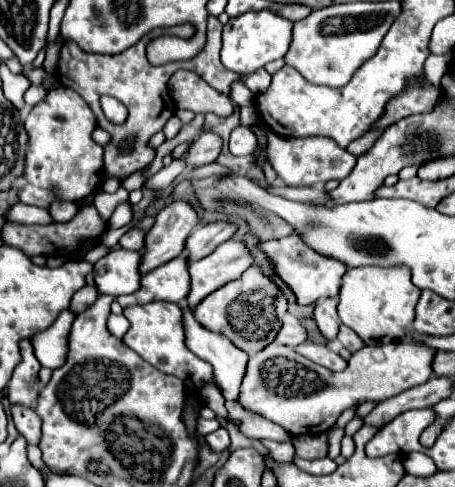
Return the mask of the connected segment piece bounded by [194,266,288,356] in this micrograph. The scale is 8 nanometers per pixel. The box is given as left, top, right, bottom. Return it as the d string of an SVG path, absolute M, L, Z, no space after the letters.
M250 266L238 280L232 280L206 296L194 310L194 316L210 332L220 332L232 340L248 356L264 350L276 340L276 334L282 328L282 318L288 310L286 298L278 292L274 282L258 268Z

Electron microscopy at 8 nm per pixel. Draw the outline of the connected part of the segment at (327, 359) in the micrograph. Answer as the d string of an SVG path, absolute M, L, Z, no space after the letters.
M300 344L294 348L296 352L300 352L300 356L306 356L308 360L328 368L328 370L344 370L346 368L346 362L328 346L324 344Z

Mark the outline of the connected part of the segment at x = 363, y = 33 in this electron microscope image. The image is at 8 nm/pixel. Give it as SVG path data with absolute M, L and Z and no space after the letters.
M350 2L314 10L308 18L294 24L292 44L284 60L312 84L344 86L352 72L378 50L398 14L400 2Z

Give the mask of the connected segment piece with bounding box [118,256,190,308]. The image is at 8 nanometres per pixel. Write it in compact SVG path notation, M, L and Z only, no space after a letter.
M178 256L156 270L148 272L140 280L140 290L128 296L120 296L118 304L122 308L128 308L132 304L148 304L154 300L166 300L166 302L182 302L188 296L190 290L190 276L186 258Z

